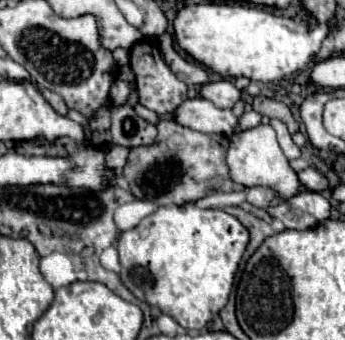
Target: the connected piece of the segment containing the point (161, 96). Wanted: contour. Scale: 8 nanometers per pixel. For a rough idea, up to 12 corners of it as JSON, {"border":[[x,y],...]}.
{"border":[[159,41],[131,45],[139,103],[159,115],[187,99]]}

